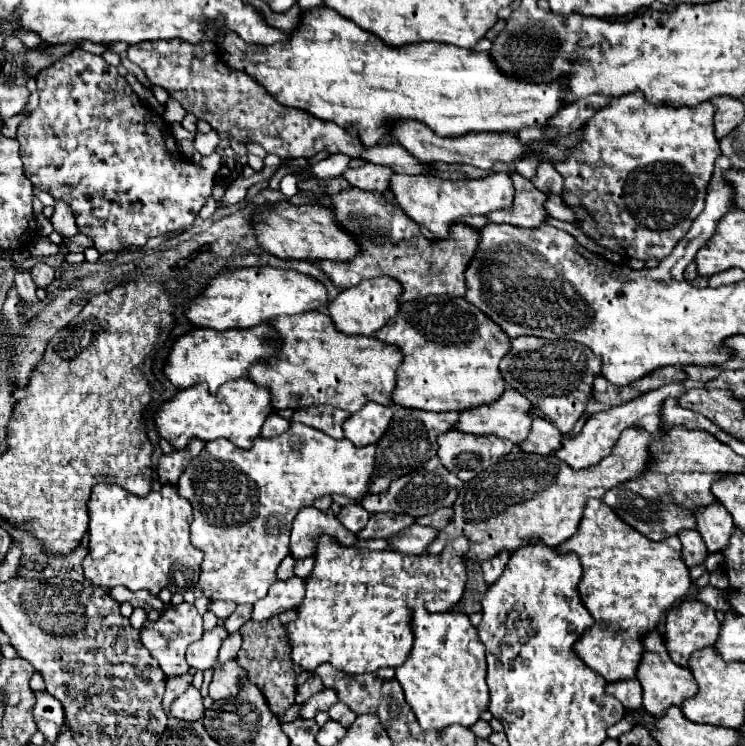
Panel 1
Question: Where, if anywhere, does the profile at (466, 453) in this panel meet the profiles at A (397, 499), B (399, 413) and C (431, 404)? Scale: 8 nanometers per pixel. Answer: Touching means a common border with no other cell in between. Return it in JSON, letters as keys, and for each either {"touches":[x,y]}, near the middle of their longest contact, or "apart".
{"A":{"touches":[447,469]},"B":{"touches":[437,439]},"C":"apart"}

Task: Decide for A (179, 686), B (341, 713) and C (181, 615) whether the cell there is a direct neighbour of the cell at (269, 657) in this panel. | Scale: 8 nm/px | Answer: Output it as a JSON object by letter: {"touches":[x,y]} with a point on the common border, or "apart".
{"A":"apart","B":"apart","C":"apart"}

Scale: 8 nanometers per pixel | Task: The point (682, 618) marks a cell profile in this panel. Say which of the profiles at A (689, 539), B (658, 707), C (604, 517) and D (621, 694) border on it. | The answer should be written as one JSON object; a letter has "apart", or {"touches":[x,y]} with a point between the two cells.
{"A":"apart","B":{"touches":[670,655]},"C":{"touches":[673,606]},"D":"apart"}

